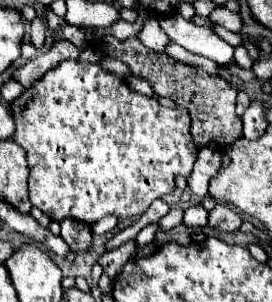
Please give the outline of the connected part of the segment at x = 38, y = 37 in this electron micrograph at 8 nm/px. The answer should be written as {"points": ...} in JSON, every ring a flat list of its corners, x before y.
{"points":[[35,16,31,20,31,40,33,40,33,46,37,50,41,50,45,44,45,24,43,24,41,16]]}

